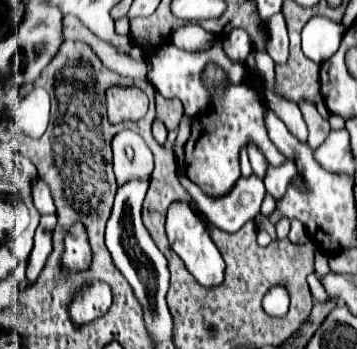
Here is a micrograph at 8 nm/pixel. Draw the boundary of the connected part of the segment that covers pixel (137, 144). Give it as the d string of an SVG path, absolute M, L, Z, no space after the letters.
M120 131L112 141L114 175L118 185L130 179L148 179L152 173L152 151L134 131Z

